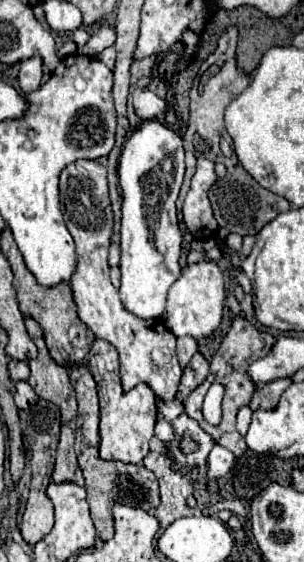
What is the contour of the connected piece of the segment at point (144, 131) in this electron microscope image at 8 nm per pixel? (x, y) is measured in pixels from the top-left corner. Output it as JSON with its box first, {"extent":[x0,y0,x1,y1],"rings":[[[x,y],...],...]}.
{"extent":[118,120,184,320],"rings":[[[146,120],[136,132],[130,134],[126,140],[126,146],[120,156],[118,164],[118,178],[122,186],[122,262],[120,262],[120,272],[122,272],[122,286],[120,286],[120,300],[128,312],[134,316],[146,320],[146,318],[160,318],[164,314],[166,306],[166,296],[170,286],[178,280],[180,276],[180,248],[182,248],[182,232],[178,230],[178,218],[176,218],[176,198],[182,186],[184,178],[184,148],[182,148],[182,138],[168,130],[164,124],[158,120]]]}

